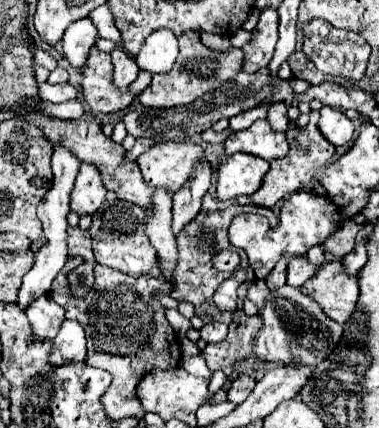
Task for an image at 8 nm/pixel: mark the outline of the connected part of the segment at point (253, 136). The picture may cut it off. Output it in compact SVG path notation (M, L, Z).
M265 118L253 122L247 130L233 132L225 140L225 152L235 154L235 152L245 152L259 156L263 160L273 160L273 158L283 158L289 152L289 144L285 140L283 132L275 132Z

